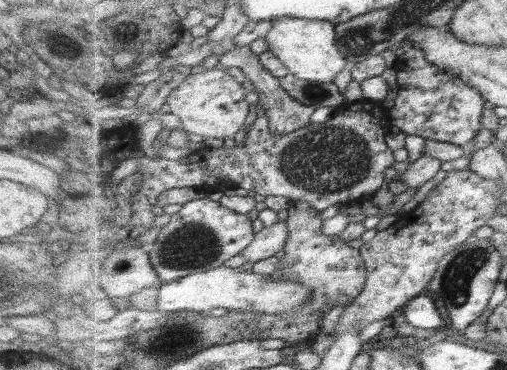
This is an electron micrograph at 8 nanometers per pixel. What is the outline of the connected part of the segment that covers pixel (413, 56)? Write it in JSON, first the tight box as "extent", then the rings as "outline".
{"extent":[389,47,486,148],"outline":[[[419,47],[406,48],[393,68],[397,71],[398,83],[397,97],[389,109],[394,129],[468,148],[479,129],[484,127],[481,118],[486,99],[483,94],[462,77],[431,63]]]}

